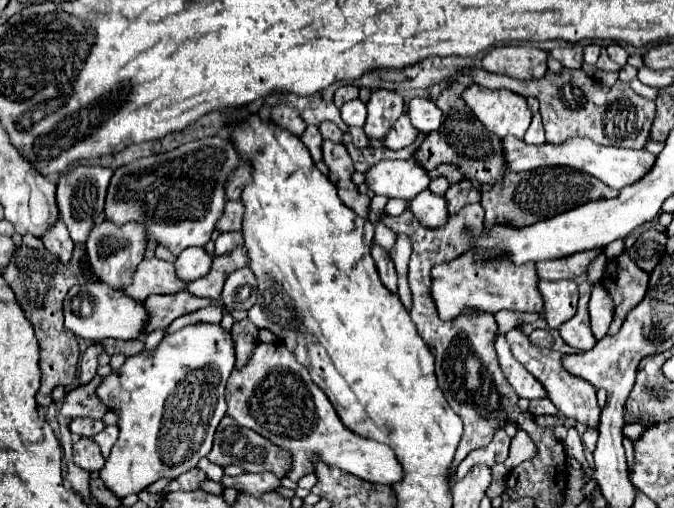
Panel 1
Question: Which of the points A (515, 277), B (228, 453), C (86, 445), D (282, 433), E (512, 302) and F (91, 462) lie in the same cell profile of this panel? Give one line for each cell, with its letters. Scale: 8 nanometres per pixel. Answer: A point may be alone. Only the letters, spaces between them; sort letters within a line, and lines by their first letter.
A E
B
C F
D

